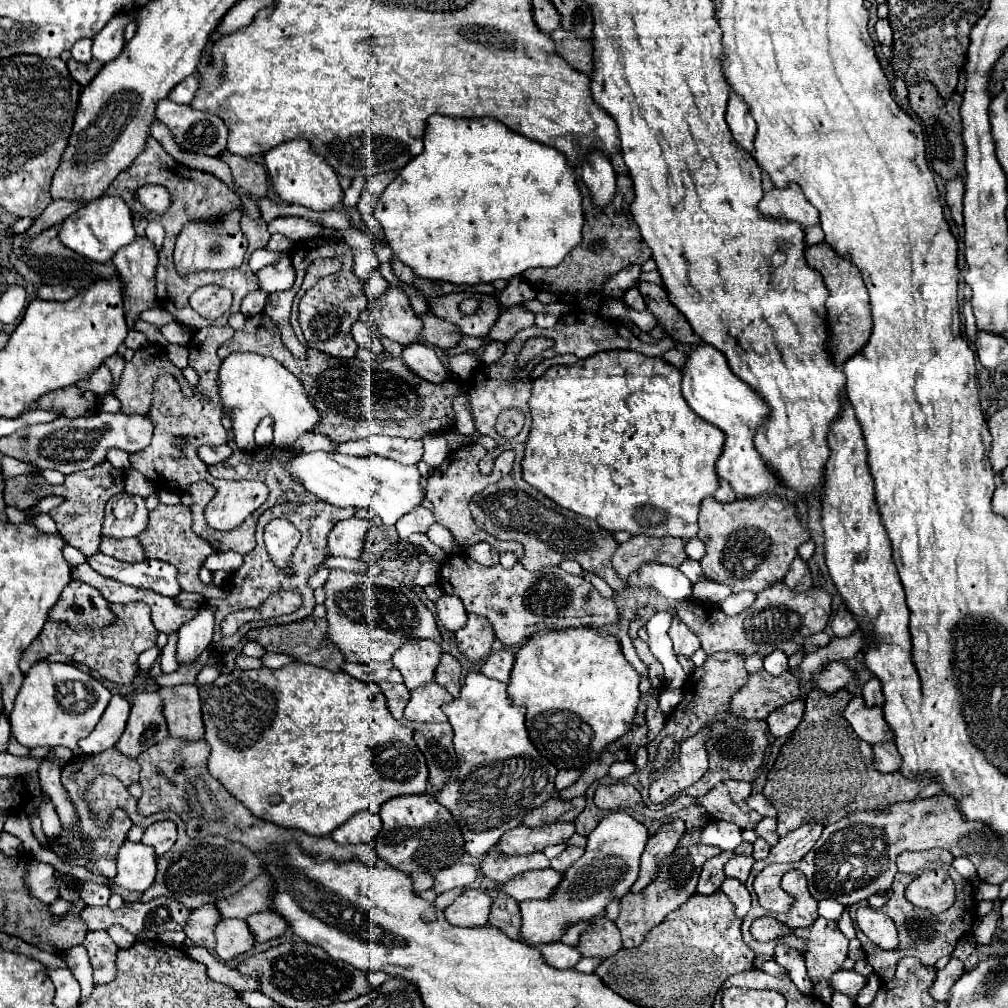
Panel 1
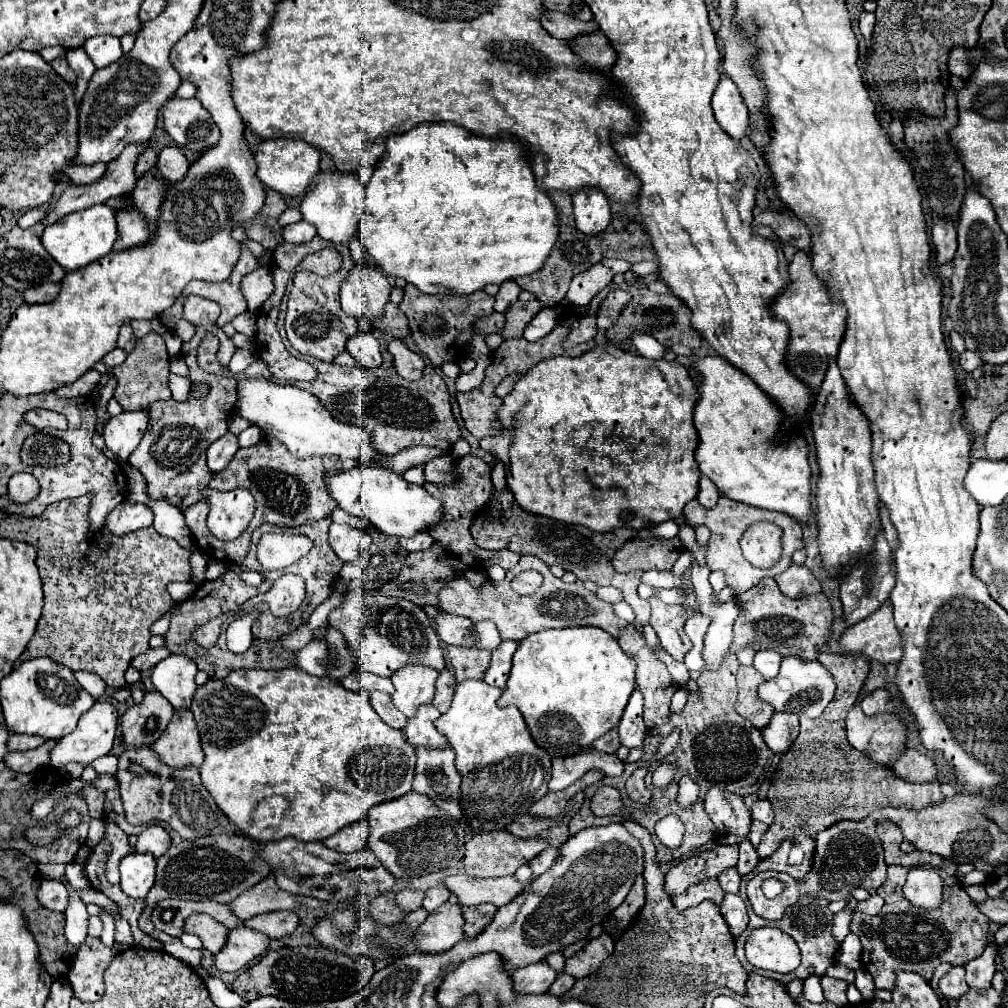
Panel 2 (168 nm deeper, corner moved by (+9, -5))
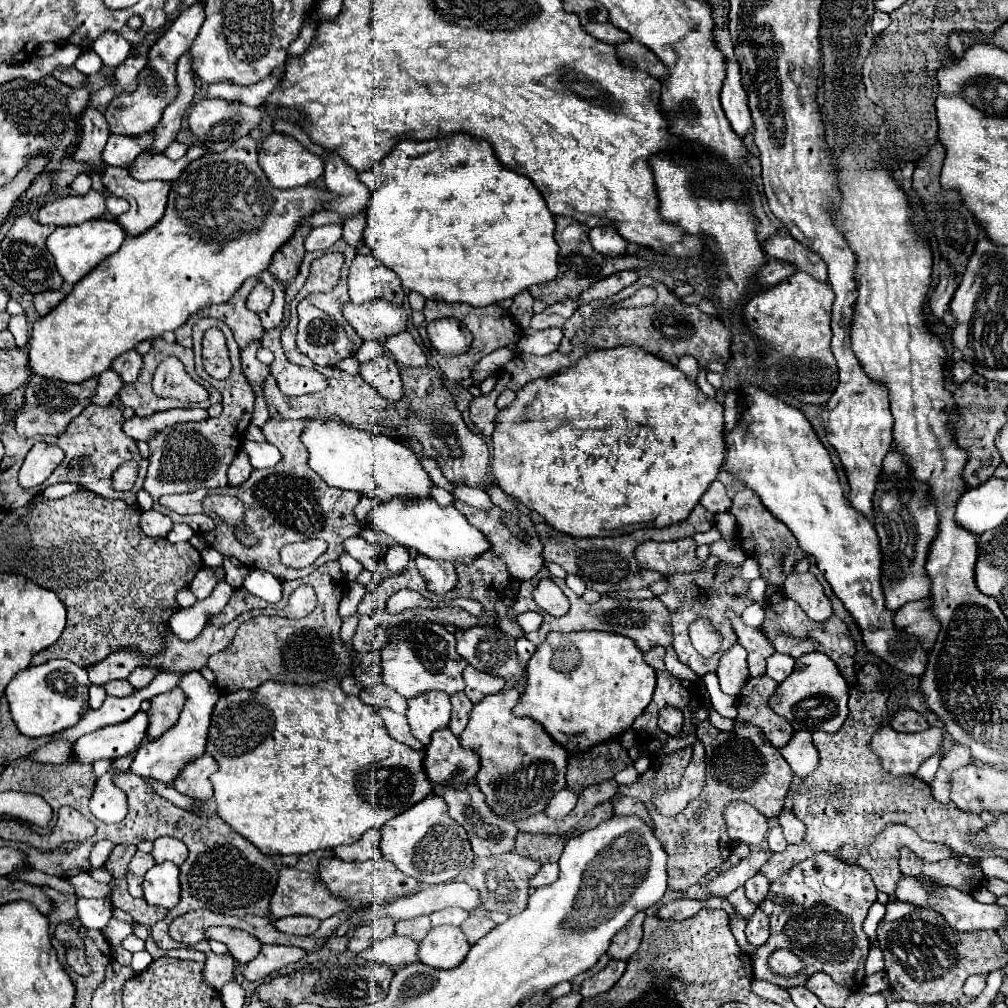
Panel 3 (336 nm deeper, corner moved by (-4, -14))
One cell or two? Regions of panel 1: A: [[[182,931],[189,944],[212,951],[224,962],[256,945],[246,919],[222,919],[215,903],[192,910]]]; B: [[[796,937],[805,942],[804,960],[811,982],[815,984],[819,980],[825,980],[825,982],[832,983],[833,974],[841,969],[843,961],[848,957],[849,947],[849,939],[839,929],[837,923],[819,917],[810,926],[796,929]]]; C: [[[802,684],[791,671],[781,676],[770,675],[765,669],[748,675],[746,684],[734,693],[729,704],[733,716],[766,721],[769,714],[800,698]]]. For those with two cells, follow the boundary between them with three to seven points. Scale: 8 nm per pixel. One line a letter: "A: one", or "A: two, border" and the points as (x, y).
A: two, border (221, 918), (213, 927), (215, 939), (213, 951)
B: one
C: one

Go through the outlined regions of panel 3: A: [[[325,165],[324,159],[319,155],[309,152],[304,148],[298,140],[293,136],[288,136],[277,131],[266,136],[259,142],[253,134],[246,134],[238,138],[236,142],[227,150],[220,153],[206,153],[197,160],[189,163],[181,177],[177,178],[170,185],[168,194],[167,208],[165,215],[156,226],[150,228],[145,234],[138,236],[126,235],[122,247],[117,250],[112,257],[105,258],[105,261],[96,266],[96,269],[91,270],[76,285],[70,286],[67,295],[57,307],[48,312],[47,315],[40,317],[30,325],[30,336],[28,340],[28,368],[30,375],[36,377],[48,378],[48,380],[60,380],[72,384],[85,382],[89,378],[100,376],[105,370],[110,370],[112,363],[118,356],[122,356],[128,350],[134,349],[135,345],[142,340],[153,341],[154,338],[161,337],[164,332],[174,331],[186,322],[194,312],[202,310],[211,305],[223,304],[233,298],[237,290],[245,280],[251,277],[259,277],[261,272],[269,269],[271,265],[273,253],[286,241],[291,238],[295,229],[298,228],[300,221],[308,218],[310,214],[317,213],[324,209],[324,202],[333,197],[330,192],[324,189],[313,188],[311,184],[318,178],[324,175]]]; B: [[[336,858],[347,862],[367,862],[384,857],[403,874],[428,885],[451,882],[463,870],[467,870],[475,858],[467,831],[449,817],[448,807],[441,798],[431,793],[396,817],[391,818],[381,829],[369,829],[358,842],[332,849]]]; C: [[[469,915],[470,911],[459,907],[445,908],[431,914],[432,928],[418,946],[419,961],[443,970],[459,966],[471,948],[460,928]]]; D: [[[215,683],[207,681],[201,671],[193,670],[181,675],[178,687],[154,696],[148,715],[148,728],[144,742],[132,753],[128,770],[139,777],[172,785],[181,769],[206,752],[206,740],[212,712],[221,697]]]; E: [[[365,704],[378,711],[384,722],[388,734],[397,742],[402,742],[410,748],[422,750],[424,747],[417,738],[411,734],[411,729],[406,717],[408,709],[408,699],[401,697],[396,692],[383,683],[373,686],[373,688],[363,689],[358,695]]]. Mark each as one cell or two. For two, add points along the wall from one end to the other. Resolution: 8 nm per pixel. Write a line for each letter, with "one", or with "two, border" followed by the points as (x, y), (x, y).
A: two, border (259, 142), (257, 149), (258, 165), (272, 185), (280, 188), (310, 185)
B: two, border (380, 829), (379, 846), (382, 856)
C: two, border (459, 926), (441, 924), (432, 927)
D: two, border (177, 687), (182, 691), (185, 698), (177, 721), (155, 740), (145, 740)
E: two, border (377, 710), (381, 707), (388, 707), (405, 715)

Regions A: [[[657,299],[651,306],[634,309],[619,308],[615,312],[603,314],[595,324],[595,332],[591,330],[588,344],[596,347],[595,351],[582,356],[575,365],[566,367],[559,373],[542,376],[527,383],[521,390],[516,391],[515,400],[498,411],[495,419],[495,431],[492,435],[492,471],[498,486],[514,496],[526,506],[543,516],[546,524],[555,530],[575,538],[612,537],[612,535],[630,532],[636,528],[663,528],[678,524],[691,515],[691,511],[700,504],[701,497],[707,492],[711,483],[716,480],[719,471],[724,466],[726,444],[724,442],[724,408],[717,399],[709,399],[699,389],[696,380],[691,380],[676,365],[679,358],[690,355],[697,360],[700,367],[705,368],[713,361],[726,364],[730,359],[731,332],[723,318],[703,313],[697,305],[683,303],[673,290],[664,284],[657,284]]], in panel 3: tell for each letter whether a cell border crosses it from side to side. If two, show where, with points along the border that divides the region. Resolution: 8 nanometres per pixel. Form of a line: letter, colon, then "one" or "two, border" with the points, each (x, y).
A: two, border (596, 349), (633, 344), (675, 365)

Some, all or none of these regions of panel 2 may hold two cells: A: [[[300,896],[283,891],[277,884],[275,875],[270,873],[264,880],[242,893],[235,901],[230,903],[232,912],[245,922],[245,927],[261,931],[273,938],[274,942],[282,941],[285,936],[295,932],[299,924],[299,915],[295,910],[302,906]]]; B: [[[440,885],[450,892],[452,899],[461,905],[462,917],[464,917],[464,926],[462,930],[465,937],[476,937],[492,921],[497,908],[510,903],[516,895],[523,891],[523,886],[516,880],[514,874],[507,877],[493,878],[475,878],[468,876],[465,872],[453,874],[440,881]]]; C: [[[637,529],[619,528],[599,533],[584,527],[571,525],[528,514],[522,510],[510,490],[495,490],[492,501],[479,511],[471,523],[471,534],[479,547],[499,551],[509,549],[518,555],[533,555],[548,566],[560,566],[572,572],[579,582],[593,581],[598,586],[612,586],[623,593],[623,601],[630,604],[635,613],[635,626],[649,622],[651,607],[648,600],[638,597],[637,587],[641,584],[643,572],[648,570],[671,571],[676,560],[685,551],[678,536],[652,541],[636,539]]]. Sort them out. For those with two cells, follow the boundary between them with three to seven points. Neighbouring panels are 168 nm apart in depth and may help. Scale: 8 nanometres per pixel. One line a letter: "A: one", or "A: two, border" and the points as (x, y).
A: two, border (294, 911), (287, 909), (271, 910), (256, 914), (244, 921)
B: two, border (461, 906), (491, 903), (496, 908)
C: two, border (635, 538), (631, 538), (611, 562), (618, 572), (635, 569), (642, 572)

